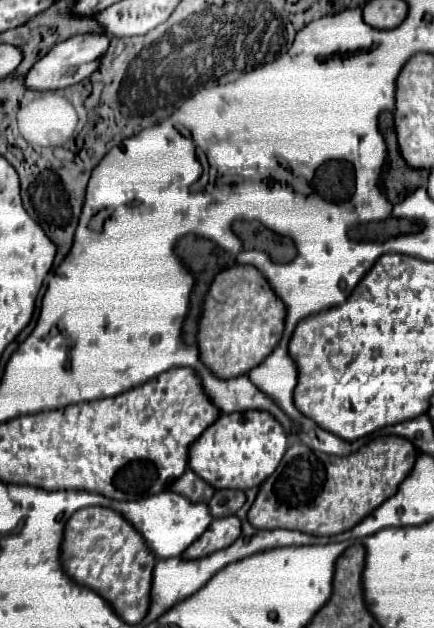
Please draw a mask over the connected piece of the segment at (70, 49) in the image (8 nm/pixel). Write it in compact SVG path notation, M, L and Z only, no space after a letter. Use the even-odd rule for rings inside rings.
M105 35L71 37L71 39L55 45L43 59L39 59L33 65L33 69L25 75L23 85L31 91L49 91L49 89L63 89L63 87L81 83L99 67L99 61L101 61L103 53L107 51L107 45L109 45L109 39Z

